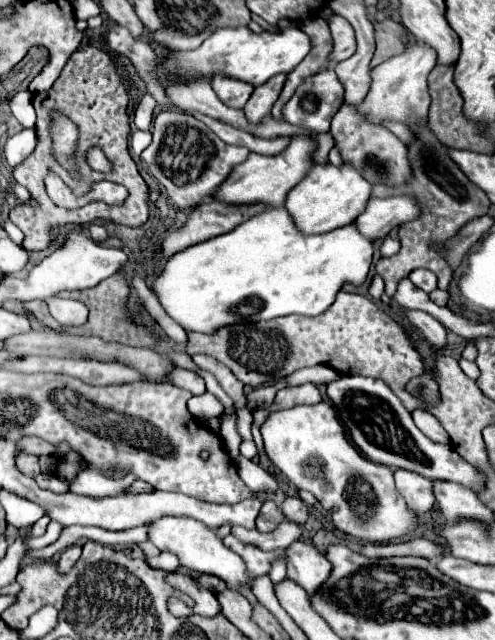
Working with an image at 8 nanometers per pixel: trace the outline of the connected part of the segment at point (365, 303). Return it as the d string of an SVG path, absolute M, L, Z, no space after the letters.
M340 290L334 304L320 316L292 314L266 322L230 326L214 336L206 336L206 340L202 338L204 336L200 334L192 336L192 340L188 340L188 352L200 354L206 350L208 356L228 366L242 384L252 388L270 382L276 384L300 368L324 364L340 374L360 374L384 380L410 412L424 406L404 388L410 378L424 374L422 356L408 340L404 328L386 310L376 306L376 302L360 294Z

